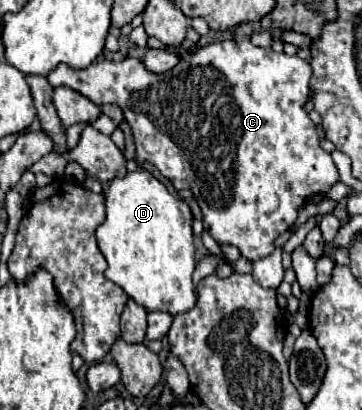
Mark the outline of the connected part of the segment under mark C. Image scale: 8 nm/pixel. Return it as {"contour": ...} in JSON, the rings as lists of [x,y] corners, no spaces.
{"contour":[[[225,40],[225,42],[213,42],[209,46],[203,46],[203,48],[199,48],[193,54],[189,52],[189,54],[181,56],[179,64],[173,70],[165,72],[165,74],[153,74],[153,72],[145,70],[141,60],[125,58],[125,60],[119,60],[119,62],[115,62],[115,60],[97,60],[97,62],[89,64],[85,70],[69,70],[69,66],[57,66],[57,70],[53,70],[53,74],[47,76],[47,80],[51,82],[53,88],[69,86],[69,88],[81,92],[83,96],[87,96],[97,106],[103,106],[107,102],[109,104],[117,104],[123,110],[125,120],[129,122],[129,126],[133,130],[135,148],[137,148],[137,162],[141,164],[141,162],[149,160],[151,164],[155,164],[159,168],[159,172],[165,178],[171,180],[171,184],[177,190],[189,188],[193,192],[193,196],[197,198],[199,206],[201,206],[205,230],[219,244],[231,244],[231,246],[239,248],[241,256],[245,256],[251,262],[267,258],[275,250],[275,238],[295,224],[297,212],[299,212],[299,208],[305,204],[305,200],[309,196],[323,194],[333,184],[339,182],[337,166],[333,164],[331,154],[321,148],[317,126],[311,122],[309,114],[305,112],[305,102],[307,102],[307,96],[309,96],[309,78],[311,78],[311,66],[309,66],[309,62],[301,60],[297,54],[295,56],[287,56],[285,52],[275,52],[273,48],[257,48],[249,40],[241,40],[241,42]]]}

